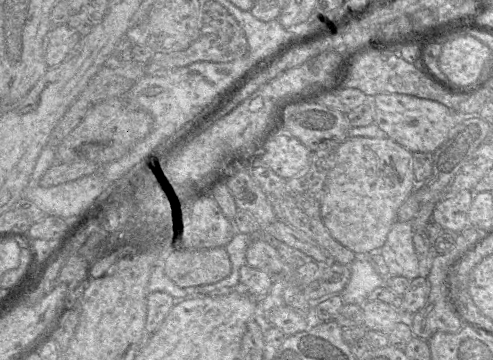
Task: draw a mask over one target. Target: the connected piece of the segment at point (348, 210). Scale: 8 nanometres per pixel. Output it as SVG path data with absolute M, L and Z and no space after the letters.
M349 137L337 148L337 162L328 173L321 216L330 235L357 256L379 251L397 221L397 212L417 187L412 171L413 153L390 138Z

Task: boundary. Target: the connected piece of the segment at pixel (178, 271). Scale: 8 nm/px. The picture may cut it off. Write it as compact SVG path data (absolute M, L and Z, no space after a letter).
M225 247L206 250L173 250L164 261L164 271L182 288L217 283L231 273L232 265Z

